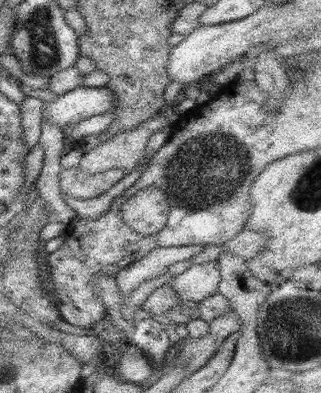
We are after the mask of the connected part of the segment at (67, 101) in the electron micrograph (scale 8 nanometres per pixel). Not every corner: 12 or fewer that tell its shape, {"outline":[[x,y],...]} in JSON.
{"outline":[[77,87],[49,103],[56,126],[112,112],[106,87]]}

